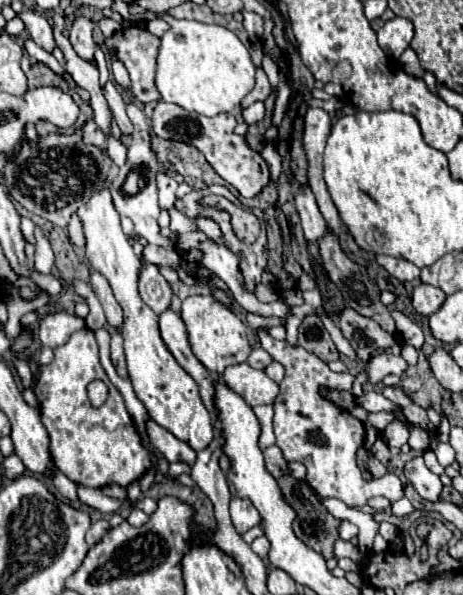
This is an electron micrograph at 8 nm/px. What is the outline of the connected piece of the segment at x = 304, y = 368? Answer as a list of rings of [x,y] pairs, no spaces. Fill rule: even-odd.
[[[259,330],[261,348],[271,354],[273,360],[285,366],[285,378],[279,384],[279,394],[273,402],[273,430],[277,446],[281,448],[287,462],[297,460],[307,468],[307,484],[321,498],[337,498],[347,506],[361,508],[374,496],[385,496],[390,502],[397,502],[404,497],[404,487],[400,478],[388,472],[379,479],[365,480],[355,462],[355,452],[365,440],[363,424],[353,418],[347,410],[341,410],[333,402],[321,396],[319,388],[329,384],[327,374],[323,376],[321,366],[311,368],[311,352],[301,346],[293,346],[287,340],[275,340],[265,330]],[[321,374],[321,376],[319,376]]]

